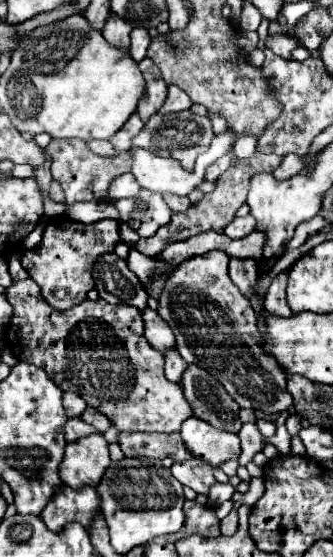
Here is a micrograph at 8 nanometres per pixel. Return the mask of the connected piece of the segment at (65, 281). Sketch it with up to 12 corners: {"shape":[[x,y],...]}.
{"shape":[[47,221],[21,263],[63,311],[87,299],[117,221]]}

